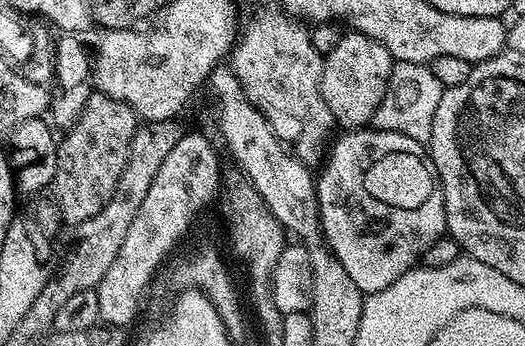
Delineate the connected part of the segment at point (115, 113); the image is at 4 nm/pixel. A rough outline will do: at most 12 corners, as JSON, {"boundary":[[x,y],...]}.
{"boundary":[[91,91],[52,168],[60,220],[96,218],[138,116]]}

